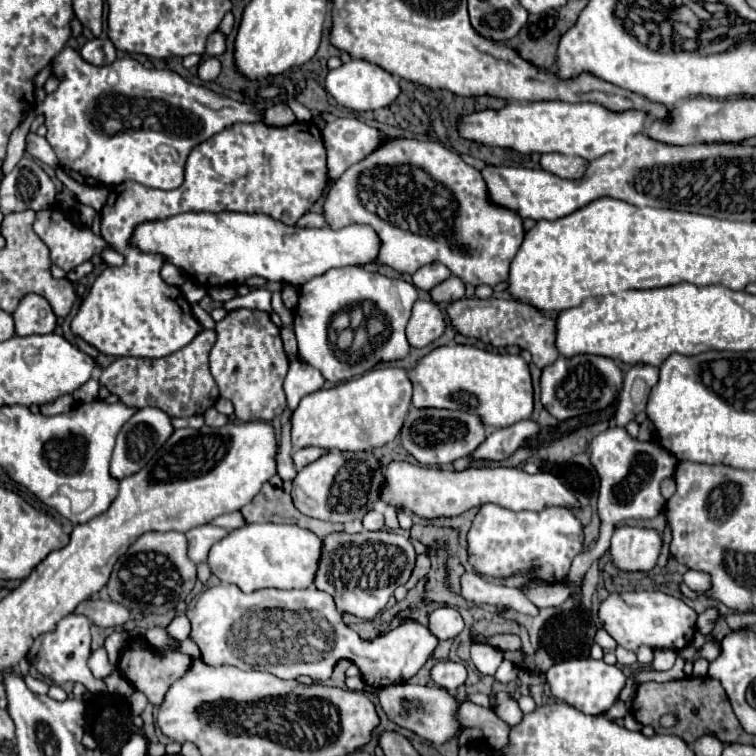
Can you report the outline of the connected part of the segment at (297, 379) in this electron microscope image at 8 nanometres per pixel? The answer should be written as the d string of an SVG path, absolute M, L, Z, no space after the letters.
M301 360L291 362L285 384L283 384L291 412L297 408L297 404L303 396L307 396L311 392L317 392L319 388L323 388L323 384L325 384L325 378L317 368L309 366Z

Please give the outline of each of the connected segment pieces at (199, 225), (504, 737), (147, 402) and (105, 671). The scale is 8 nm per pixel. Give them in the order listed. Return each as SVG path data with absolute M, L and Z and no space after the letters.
M183 212L165 220L141 222L135 226L131 234L131 246L143 250L145 254L159 254L165 262L177 266L185 272L187 278L193 278L205 288L217 288L223 284L241 284L251 276L261 276L265 280L289 282L289 284L305 284L307 280L325 274L331 268L353 266L353 264L369 264L375 260L379 252L379 238L371 226L345 226L341 230L323 228L299 228L287 226L283 222L273 220L265 214L241 214L241 212Z
M463 702L459 708L459 720L463 728L479 728L487 744L495 750L501 750L509 742L511 726L501 720L491 708L483 708L473 702Z
M201 330L187 346L181 350L163 356L163 358L117 358L107 368L103 368L99 382L109 388L111 394L117 394L119 400L127 406L147 408L155 406L169 416L193 416L203 414L211 408L217 398L219 390L209 370L209 350L215 344L213 330Z
M99 648L97 652L93 652L93 654L89 656L89 668L91 668L93 676L99 678L99 680L111 674L113 666L111 666L111 662L107 660L107 652L105 652L105 648Z

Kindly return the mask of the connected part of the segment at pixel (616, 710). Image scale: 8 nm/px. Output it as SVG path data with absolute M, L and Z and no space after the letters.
M617 700L607 712L605 712L605 716L609 718L609 720L623 720L625 718L625 714L627 714L629 710L627 710L627 706L625 706L625 702L621 702L621 700Z

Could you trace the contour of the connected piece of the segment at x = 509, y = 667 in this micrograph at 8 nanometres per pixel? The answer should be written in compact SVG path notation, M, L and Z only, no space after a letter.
M503 660L501 666L499 666L499 670L497 670L497 674L495 674L495 678L497 678L501 684L509 684L509 682L517 680L517 666L515 666L513 662Z

